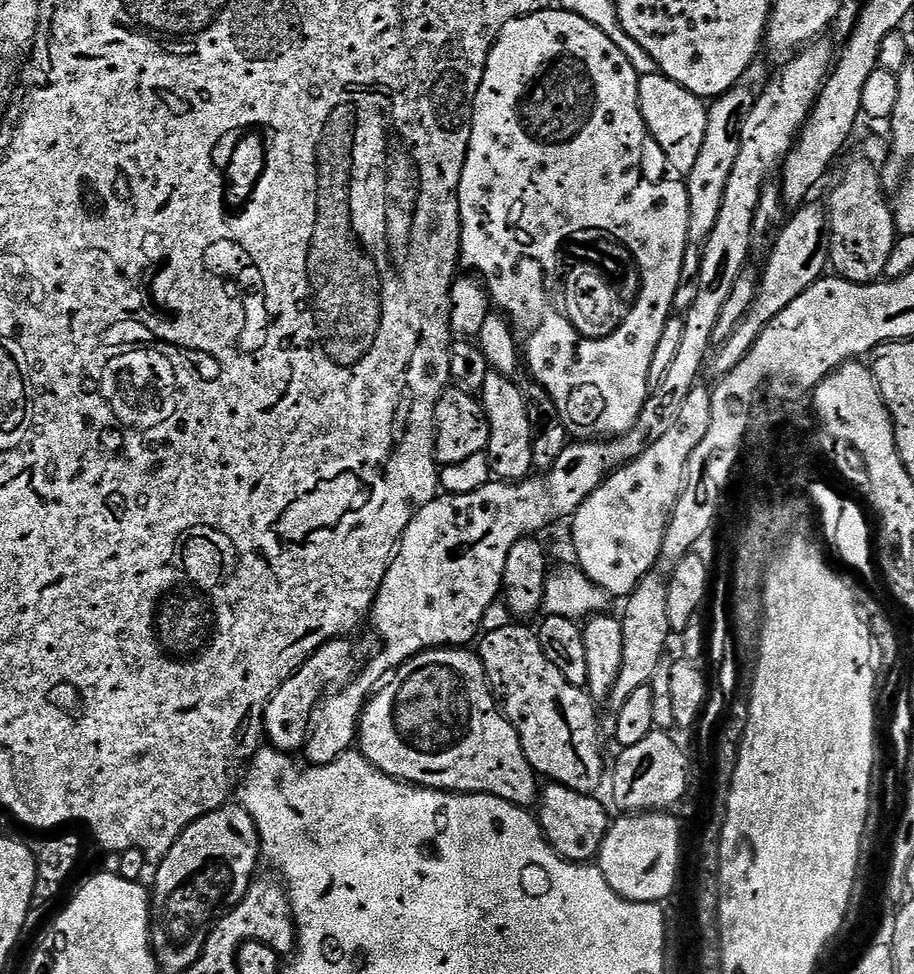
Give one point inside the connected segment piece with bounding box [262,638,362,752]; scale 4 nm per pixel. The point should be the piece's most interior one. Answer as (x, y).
(287, 716)

